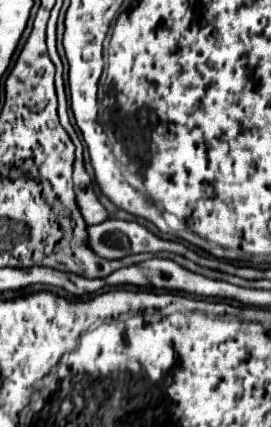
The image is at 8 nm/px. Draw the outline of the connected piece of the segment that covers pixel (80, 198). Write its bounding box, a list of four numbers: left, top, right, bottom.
[47,27,107,225]

